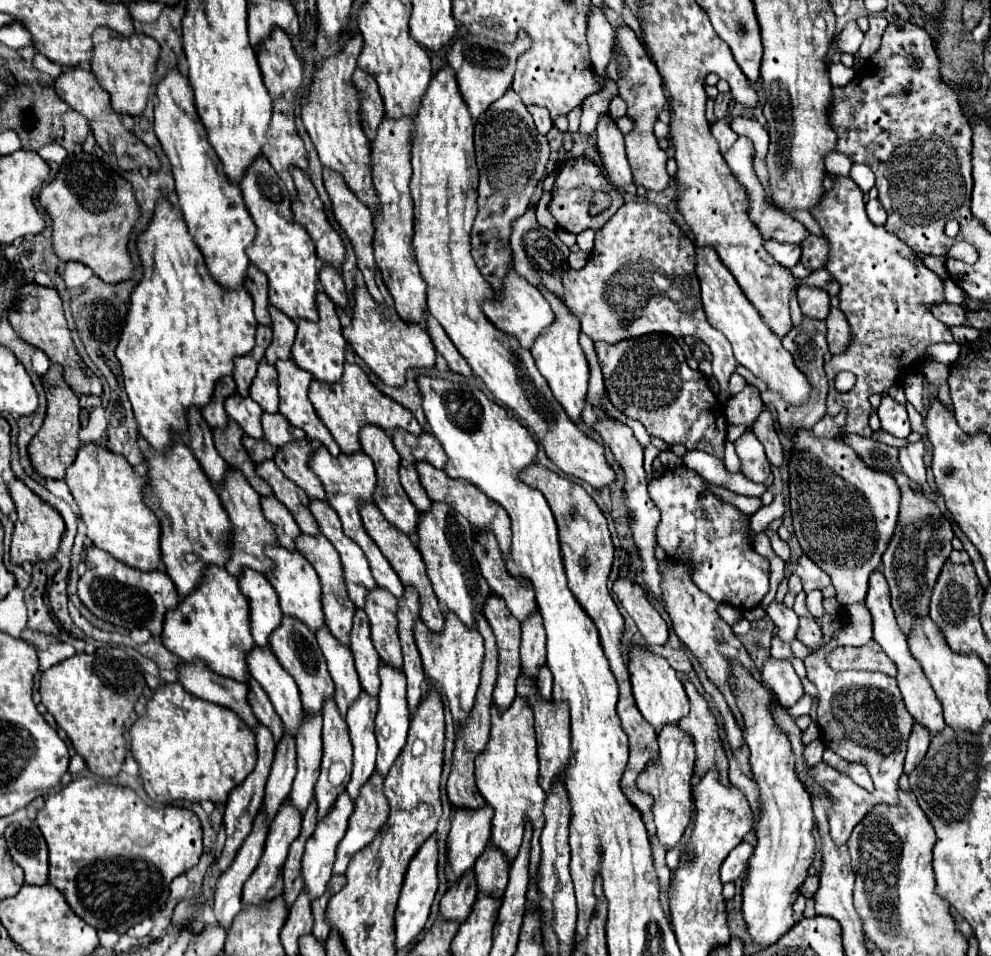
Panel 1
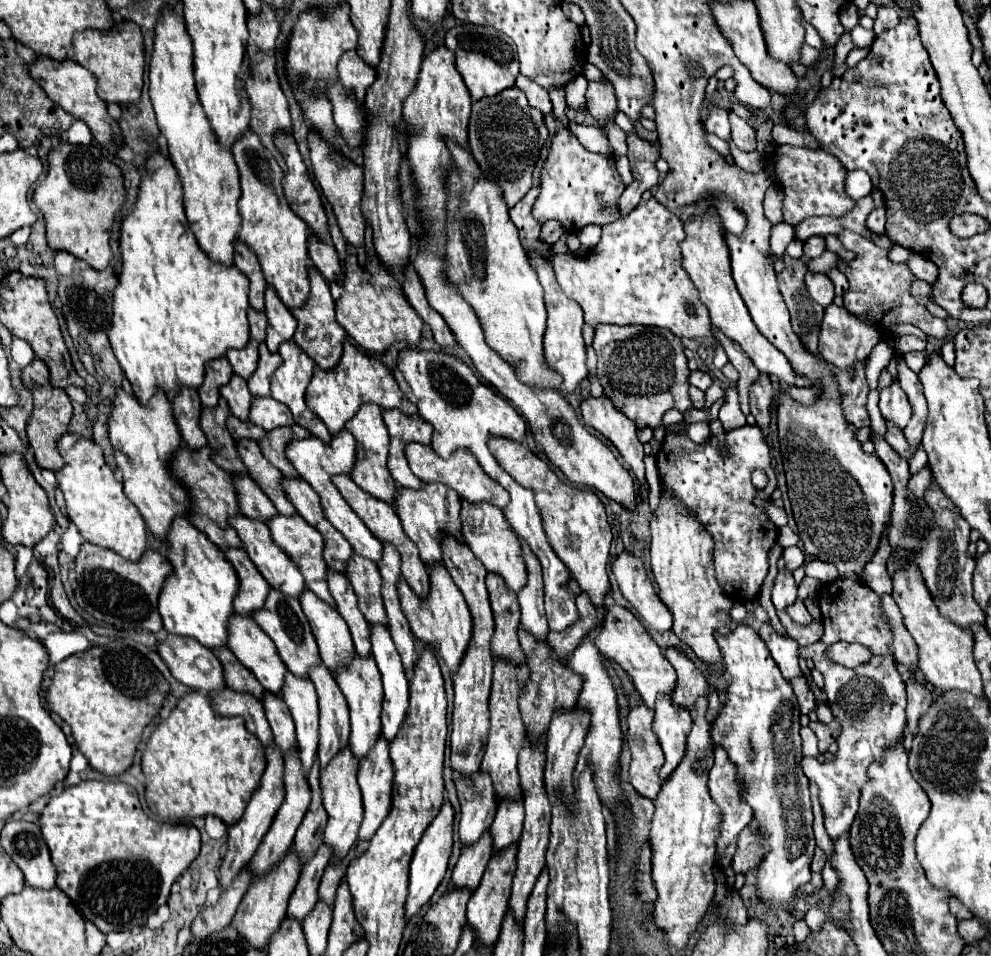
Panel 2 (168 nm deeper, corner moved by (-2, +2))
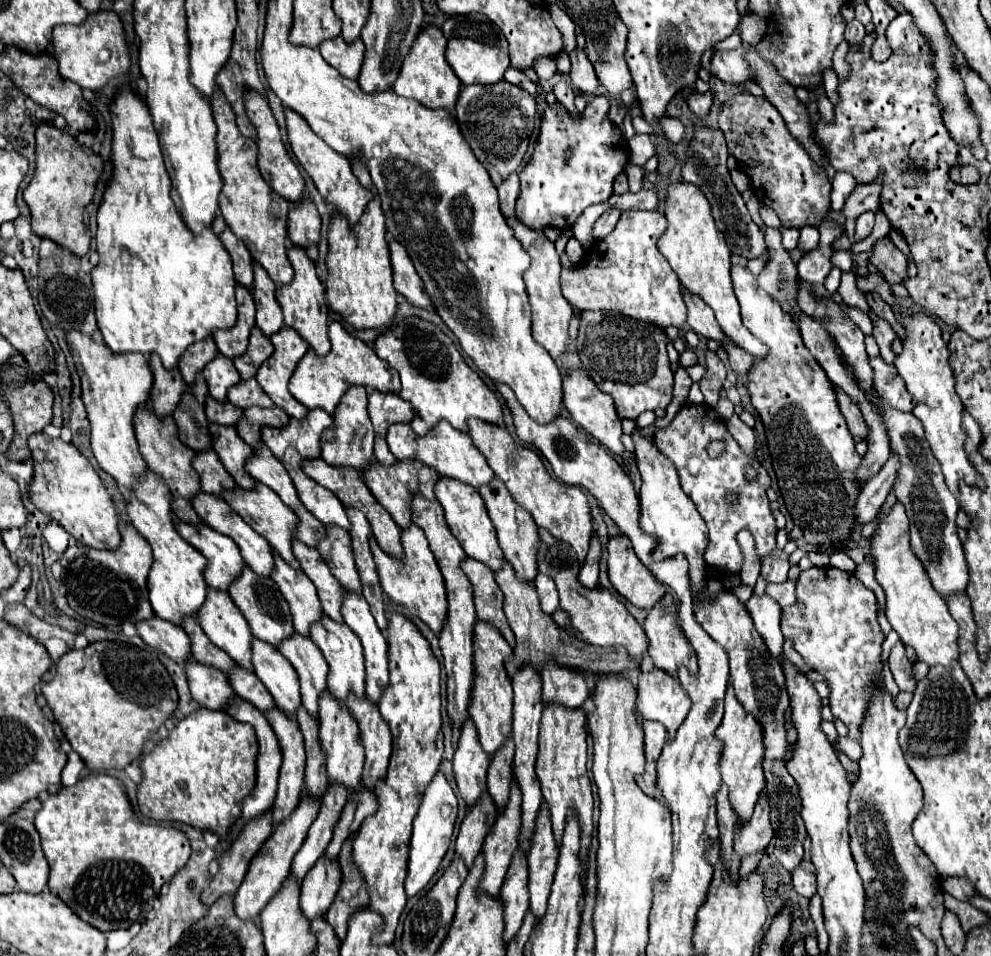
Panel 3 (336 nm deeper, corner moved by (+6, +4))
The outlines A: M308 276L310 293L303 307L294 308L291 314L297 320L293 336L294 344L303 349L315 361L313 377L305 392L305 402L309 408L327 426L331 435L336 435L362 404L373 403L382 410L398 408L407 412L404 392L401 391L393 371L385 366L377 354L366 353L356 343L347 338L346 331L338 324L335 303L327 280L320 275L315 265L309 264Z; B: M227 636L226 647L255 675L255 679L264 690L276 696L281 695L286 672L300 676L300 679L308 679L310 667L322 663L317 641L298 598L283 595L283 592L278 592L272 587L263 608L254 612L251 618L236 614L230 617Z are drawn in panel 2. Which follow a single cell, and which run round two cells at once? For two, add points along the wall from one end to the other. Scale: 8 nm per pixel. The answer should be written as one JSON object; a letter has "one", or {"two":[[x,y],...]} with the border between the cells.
{"A":{"two":[[347,338],[342,343],[340,357],[332,368],[323,369],[318,365],[316,366]]},"B":{"two":[[250,618],[274,643],[281,663],[288,671]]}}

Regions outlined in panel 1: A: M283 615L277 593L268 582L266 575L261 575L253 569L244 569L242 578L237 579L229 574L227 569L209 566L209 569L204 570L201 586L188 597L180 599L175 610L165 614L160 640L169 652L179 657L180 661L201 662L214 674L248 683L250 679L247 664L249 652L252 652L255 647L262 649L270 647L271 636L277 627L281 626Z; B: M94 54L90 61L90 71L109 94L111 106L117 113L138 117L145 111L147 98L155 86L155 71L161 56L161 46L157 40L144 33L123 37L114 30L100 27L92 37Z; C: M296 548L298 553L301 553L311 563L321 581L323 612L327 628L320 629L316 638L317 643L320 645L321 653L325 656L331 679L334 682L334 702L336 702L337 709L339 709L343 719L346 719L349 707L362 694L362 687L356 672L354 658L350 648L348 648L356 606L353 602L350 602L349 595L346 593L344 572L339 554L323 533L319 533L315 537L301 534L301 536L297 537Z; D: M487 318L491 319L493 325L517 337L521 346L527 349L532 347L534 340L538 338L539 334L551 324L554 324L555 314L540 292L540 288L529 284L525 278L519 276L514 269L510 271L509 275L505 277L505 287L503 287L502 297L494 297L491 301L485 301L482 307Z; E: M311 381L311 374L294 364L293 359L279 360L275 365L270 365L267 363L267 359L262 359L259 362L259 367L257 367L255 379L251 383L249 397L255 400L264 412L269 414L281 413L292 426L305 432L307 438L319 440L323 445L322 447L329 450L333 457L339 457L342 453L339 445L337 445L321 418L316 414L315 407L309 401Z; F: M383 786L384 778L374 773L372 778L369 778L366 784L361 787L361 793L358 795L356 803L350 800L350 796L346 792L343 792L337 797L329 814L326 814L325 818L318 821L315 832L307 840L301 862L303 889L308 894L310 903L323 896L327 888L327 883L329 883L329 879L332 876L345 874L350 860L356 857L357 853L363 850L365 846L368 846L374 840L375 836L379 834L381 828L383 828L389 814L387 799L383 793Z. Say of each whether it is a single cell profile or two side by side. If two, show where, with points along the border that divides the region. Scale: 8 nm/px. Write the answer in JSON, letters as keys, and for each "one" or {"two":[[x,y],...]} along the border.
{"A":{"two":[[238,579],[238,589],[248,604],[250,634],[256,646]]},"B":"one","C":{"two":[[327,627],[336,638],[347,647]]},"D":"one","E":{"two":[[275,365],[278,389],[279,412]]},"F":{"two":[[354,803],[347,821],[345,833],[335,848],[335,859],[331,869],[332,875]]}}

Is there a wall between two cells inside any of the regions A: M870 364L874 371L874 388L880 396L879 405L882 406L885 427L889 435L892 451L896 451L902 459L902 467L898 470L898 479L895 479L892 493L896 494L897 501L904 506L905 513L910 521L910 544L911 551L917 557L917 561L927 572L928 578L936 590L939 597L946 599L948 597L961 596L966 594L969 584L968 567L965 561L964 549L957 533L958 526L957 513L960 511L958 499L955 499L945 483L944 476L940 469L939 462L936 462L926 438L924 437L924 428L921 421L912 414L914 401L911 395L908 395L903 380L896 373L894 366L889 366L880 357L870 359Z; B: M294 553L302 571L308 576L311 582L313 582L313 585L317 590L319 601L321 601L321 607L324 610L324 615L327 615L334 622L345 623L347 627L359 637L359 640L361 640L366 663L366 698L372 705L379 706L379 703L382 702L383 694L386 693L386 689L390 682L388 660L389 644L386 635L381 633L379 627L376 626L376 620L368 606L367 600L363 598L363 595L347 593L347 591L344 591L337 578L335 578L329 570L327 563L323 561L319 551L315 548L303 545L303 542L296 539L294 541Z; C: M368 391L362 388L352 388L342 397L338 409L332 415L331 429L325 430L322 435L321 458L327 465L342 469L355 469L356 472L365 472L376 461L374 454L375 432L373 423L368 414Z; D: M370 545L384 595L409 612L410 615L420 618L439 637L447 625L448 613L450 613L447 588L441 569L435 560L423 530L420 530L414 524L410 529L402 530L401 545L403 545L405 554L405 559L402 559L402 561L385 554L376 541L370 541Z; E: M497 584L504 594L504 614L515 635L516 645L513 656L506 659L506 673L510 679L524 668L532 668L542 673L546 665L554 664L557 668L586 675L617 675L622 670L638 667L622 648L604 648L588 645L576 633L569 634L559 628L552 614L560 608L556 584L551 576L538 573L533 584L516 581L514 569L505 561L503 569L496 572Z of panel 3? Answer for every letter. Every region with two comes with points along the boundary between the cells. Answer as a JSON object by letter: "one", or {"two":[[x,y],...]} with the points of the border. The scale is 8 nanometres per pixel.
{"A":{"two":[[880,400],[885,401],[892,408],[911,412]]},"B":{"two":[[344,591],[341,604],[344,622]]},"C":"one","D":"one","E":{"two":[[534,584],[540,609],[545,614],[551,615]]}}

